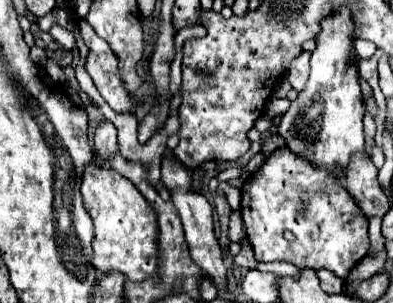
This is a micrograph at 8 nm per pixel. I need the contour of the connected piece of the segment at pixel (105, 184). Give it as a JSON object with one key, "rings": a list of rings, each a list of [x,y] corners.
{"rings":[[[95,164],[87,166],[81,184],[83,204],[93,220],[95,240],[93,240],[93,266],[97,272],[121,272],[127,280],[143,282],[153,278],[161,284],[159,264],[161,264],[161,246],[159,246],[159,220],[153,206],[145,196],[111,168],[99,170]]]}

